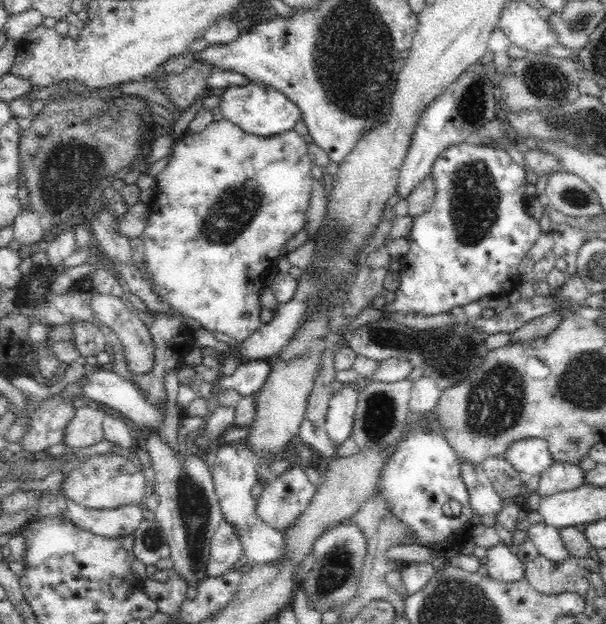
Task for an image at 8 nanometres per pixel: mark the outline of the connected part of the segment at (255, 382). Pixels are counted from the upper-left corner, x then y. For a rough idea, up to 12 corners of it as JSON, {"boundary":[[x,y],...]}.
{"boundary":[[267,360],[239,363],[214,381],[215,392],[256,393],[271,371]]}

